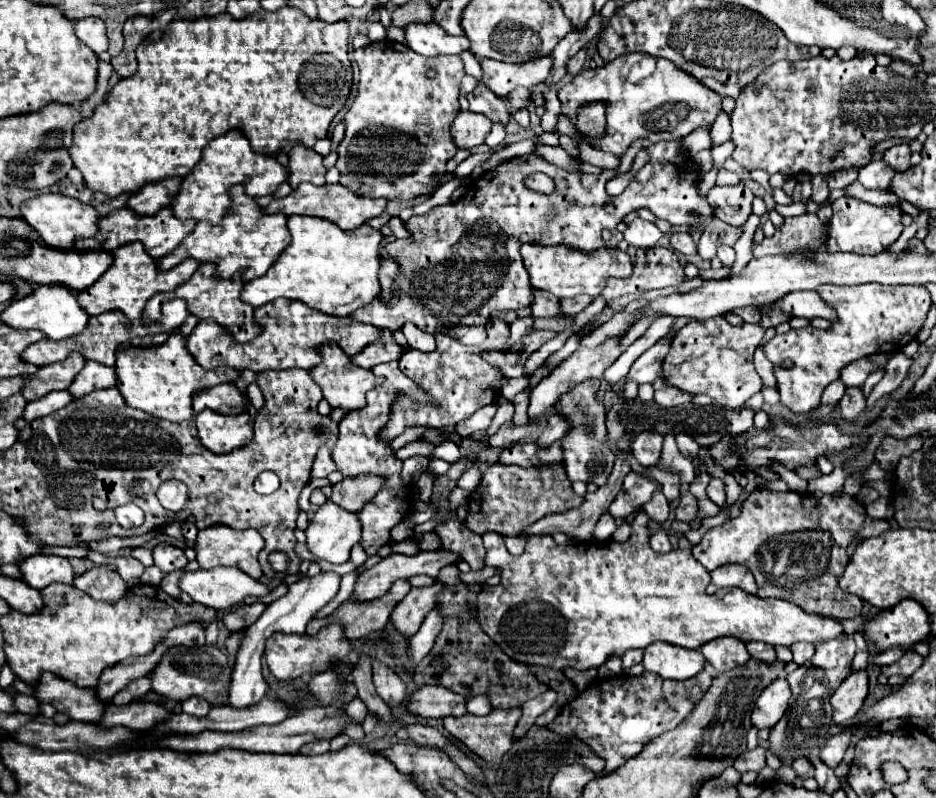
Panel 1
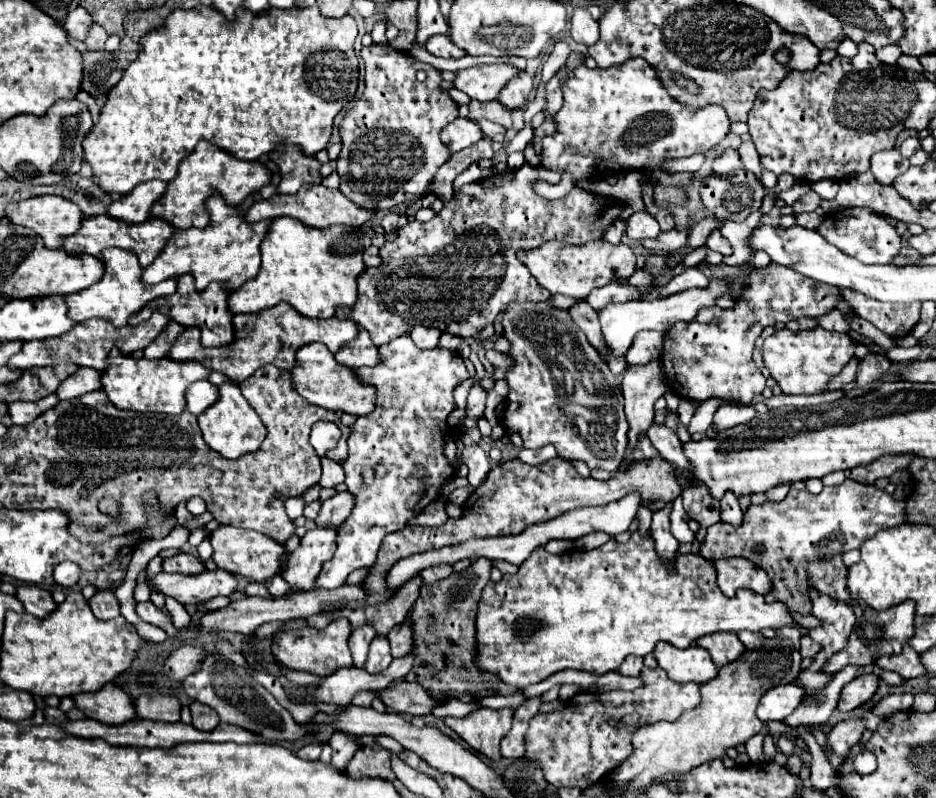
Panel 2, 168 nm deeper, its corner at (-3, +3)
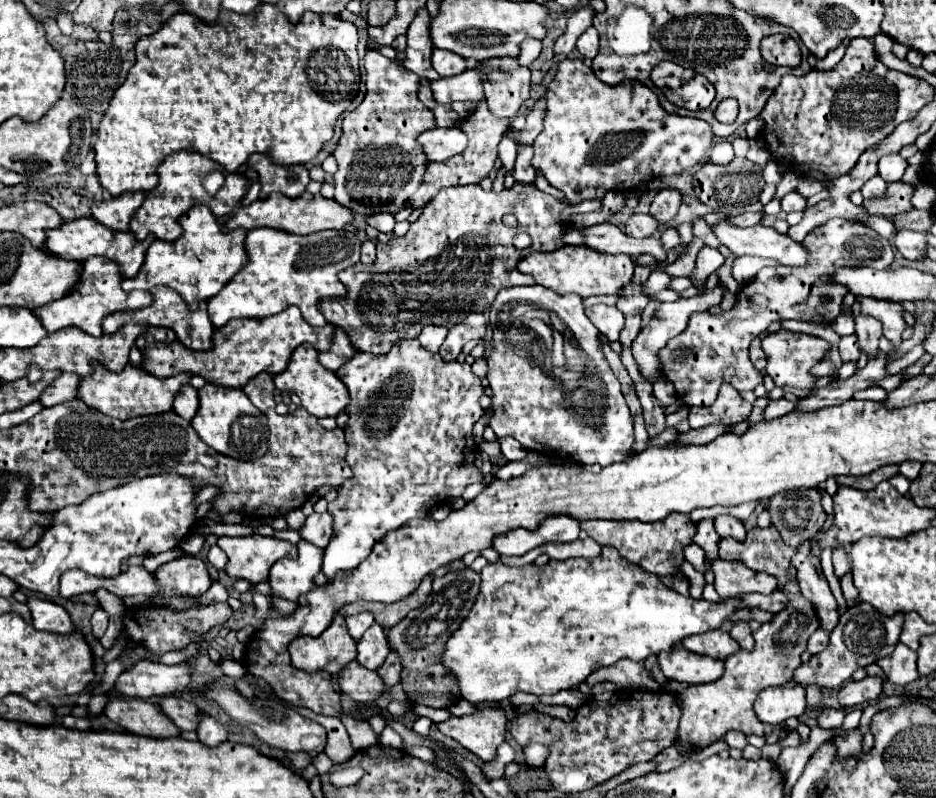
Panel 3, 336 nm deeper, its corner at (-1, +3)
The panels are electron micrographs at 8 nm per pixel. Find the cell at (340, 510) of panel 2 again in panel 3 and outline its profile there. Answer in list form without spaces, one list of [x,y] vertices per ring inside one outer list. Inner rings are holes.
[[[329,511],[325,513],[311,513],[301,527],[301,537],[307,541],[313,541],[317,547],[327,547],[331,535],[333,535],[333,515]]]

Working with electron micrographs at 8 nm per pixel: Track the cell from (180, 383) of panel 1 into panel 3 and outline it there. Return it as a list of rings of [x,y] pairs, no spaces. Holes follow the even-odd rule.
[[[93,361],[93,365],[95,365],[95,373],[89,377],[83,377],[77,397],[81,401],[85,401],[89,407],[93,407],[109,417],[117,417],[117,419],[133,419],[137,415],[155,415],[155,413],[171,411],[177,391],[191,379],[191,373],[179,373],[173,377],[159,379],[159,377],[153,377],[151,373],[147,373],[145,369],[133,367],[133,365],[127,365],[119,373],[109,371],[99,361]]]

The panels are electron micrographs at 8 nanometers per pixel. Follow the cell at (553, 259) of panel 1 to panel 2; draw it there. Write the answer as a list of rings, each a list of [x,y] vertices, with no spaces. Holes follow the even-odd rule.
[[[549,241],[537,249],[519,251],[519,261],[527,265],[531,275],[537,279],[539,285],[549,289],[551,293],[569,295],[575,299],[585,299],[587,293],[595,287],[607,285],[611,279],[629,279],[637,269],[635,253],[619,243],[611,245],[607,241],[589,241],[587,245],[571,245],[565,241]]]

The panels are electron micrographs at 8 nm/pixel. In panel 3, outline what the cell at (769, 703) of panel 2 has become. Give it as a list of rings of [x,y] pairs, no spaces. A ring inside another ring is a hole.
[[[769,687],[755,701],[755,713],[763,723],[781,725],[789,717],[799,717],[805,711],[805,687]]]

